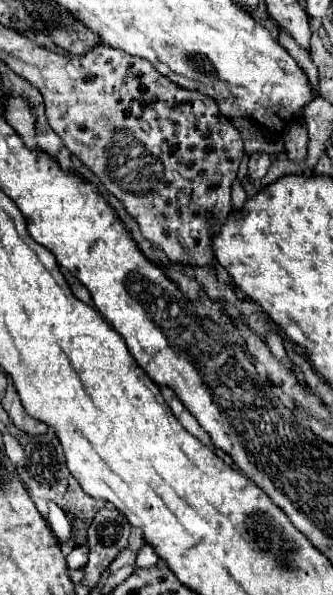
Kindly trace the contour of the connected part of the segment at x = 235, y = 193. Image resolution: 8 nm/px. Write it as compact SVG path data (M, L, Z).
M236 179L232 185L232 209L240 209L244 205L244 201L246 201L246 193L242 189L240 179Z

